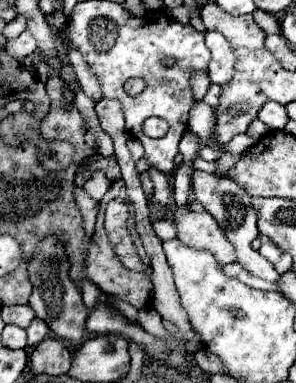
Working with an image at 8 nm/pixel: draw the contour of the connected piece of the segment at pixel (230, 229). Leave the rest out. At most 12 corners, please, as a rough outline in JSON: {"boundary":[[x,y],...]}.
{"boundary":[[196,170],[192,190],[250,274],[280,274],[250,248],[252,196],[228,176]]}

